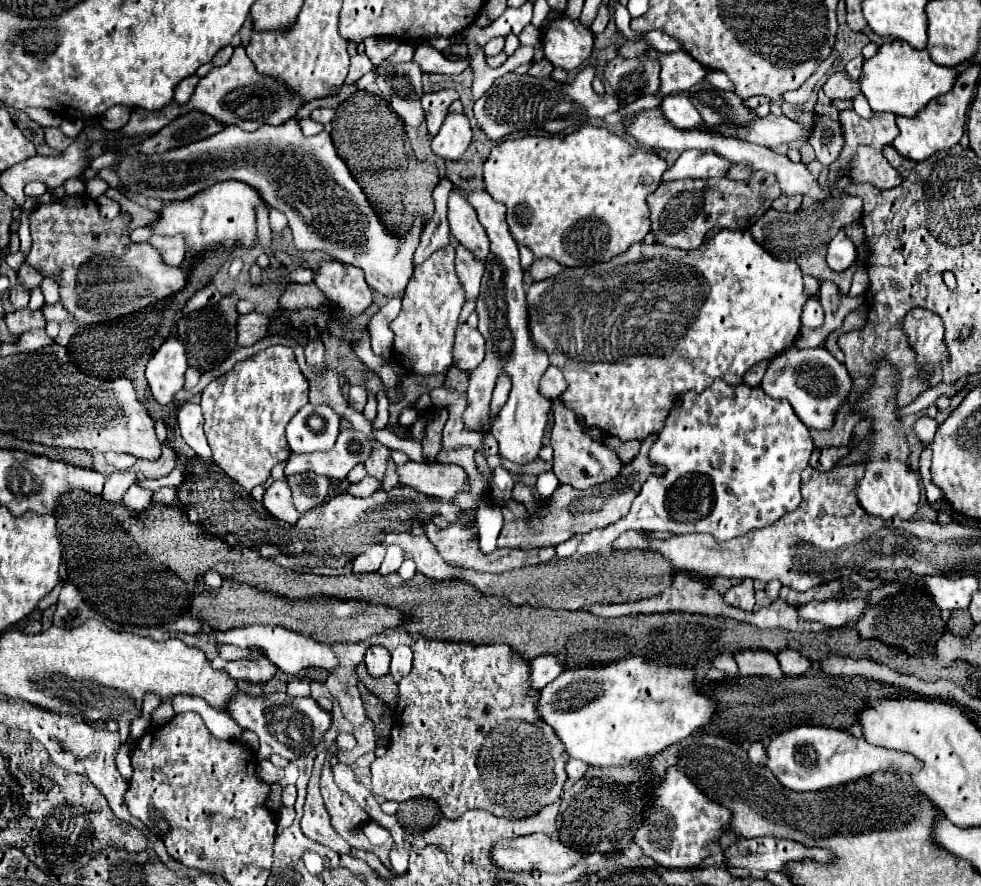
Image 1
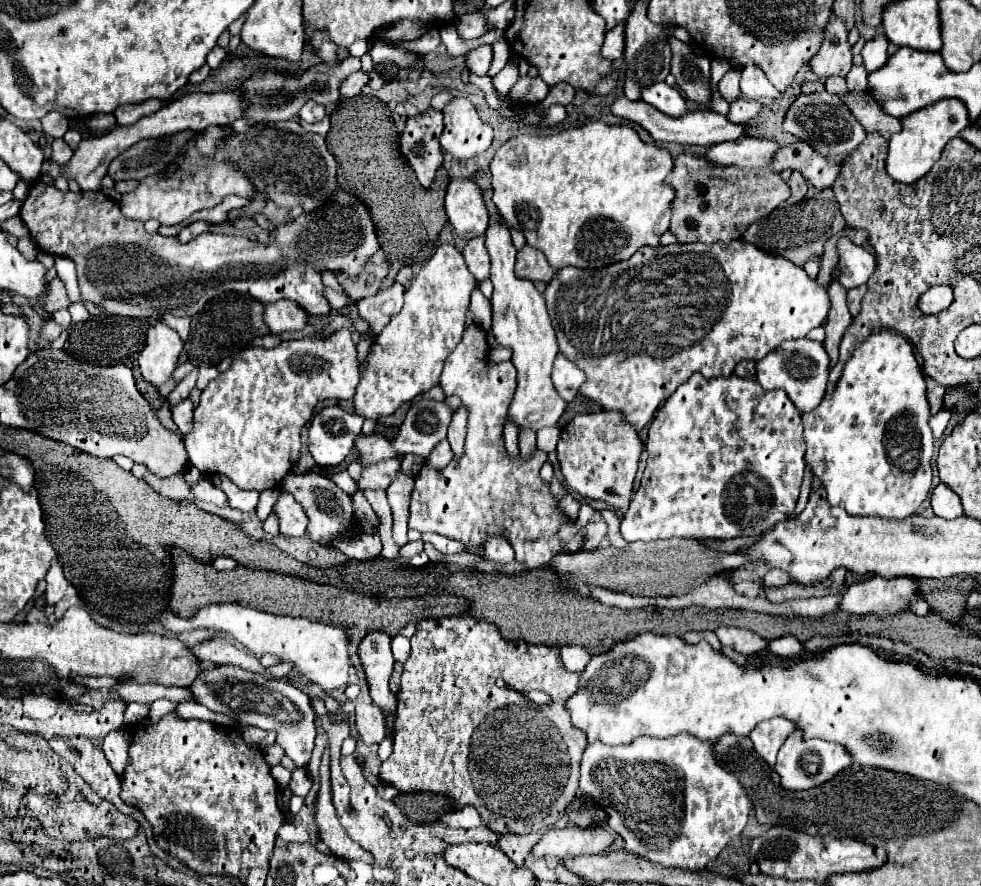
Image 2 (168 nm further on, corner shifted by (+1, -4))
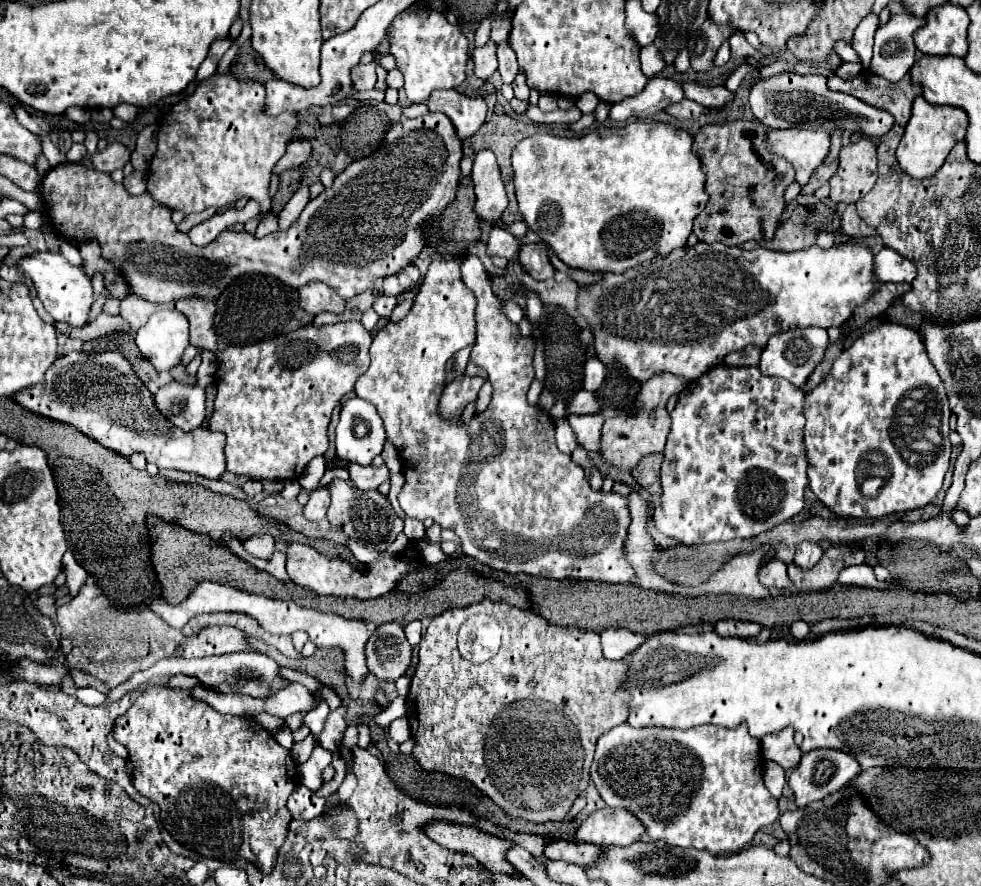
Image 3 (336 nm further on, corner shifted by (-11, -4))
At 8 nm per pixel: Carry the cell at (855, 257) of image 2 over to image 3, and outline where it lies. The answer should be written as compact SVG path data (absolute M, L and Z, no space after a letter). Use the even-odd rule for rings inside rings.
M884 247L876 255L876 277L880 281L892 281L892 283L910 283L916 277L916 265L898 255L894 249Z

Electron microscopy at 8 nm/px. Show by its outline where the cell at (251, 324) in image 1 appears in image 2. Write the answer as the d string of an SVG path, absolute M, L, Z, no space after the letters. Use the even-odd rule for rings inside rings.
M272 303L264 309L264 323L274 335L284 331L300 331L304 329L306 319L308 315L304 315L296 303Z

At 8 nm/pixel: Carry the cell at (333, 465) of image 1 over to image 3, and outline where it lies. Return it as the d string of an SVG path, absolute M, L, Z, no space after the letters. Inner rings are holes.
M464 375L462 379L452 379L442 395L440 413L444 417L458 417L464 411L464 407L476 399L482 383L484 379L478 375L476 377Z

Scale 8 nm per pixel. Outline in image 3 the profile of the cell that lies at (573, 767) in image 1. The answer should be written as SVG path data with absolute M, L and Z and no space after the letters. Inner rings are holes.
M622 723L598 739L590 775L606 805L628 807L646 825L652 839L662 839L670 847L694 847L718 855L744 849L760 827L772 825L780 817L778 801L764 787L762 763L764 757L760 751L760 739L752 737L744 723L734 729L718 725L668 729L632 727Z

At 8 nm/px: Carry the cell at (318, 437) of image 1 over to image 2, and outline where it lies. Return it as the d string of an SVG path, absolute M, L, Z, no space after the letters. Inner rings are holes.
M338 405L318 411L308 427L308 451L316 463L324 467L342 463L350 455L354 437L360 433L362 423L364 417L350 415Z

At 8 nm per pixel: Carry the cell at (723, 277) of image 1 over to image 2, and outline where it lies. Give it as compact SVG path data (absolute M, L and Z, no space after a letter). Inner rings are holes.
M734 239L732 243L724 243L724 241L690 243L690 245L674 243L674 245L666 245L666 247L644 245L628 261L618 261L618 263L612 263L602 269L564 267L556 273L556 279L552 279L548 283L548 287L544 291L544 299L546 299L546 309L552 319L552 325L558 327L556 339L558 339L560 353L566 355L566 359L574 361L578 365L578 369L582 369L586 375L586 381L580 385L578 393L582 397L586 397L588 401L598 403L604 411L618 411L622 415L622 419L626 423L630 423L636 431L644 429L652 421L660 403L666 401L678 389L678 385L686 383L694 373L702 373L708 381L714 377L730 377L734 373L734 367L740 361L746 361L746 359L760 361L770 351L774 351L782 341L806 337L806 333L810 329L824 323L828 309L830 309L830 299L828 299L826 289L820 287L816 281L808 279L808 275L802 267L796 267L792 261L788 261L784 257L768 255L768 253L760 251L758 247L754 247L752 243L746 243L742 239ZM640 263L644 263L644 283L640 283L640 271L636 271L636 267L640 267Z

